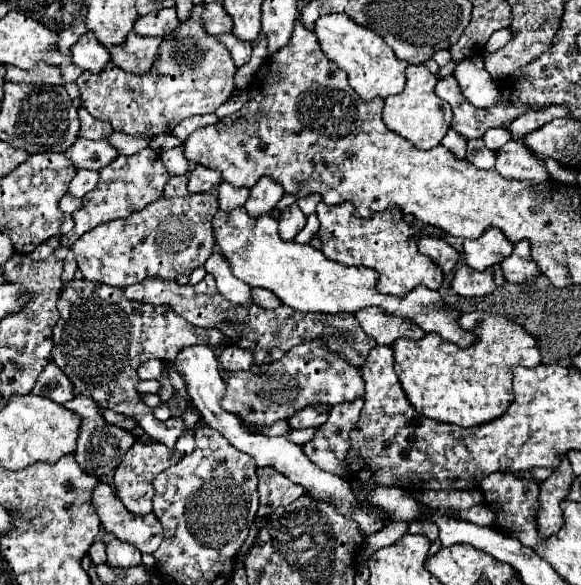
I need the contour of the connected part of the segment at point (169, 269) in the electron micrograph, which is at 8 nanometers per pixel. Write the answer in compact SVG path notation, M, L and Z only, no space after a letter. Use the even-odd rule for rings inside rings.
M212 193L188 195L186 199L162 197L150 203L148 207L144 207L142 211L128 215L126 219L116 219L84 233L72 247L76 253L78 269L82 271L86 281L98 281L112 287L128 287L144 281L146 277L176 279L176 275L186 275L186 271L194 271L196 267L202 267L206 257L214 249L214 233L210 227L210 219L214 217L214 211L218 211L218 197Z

